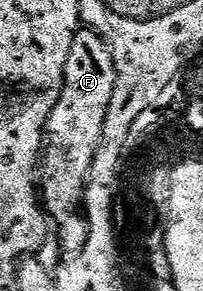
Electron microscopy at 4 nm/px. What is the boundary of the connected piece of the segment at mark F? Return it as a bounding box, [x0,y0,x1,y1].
[41,27,117,255]

